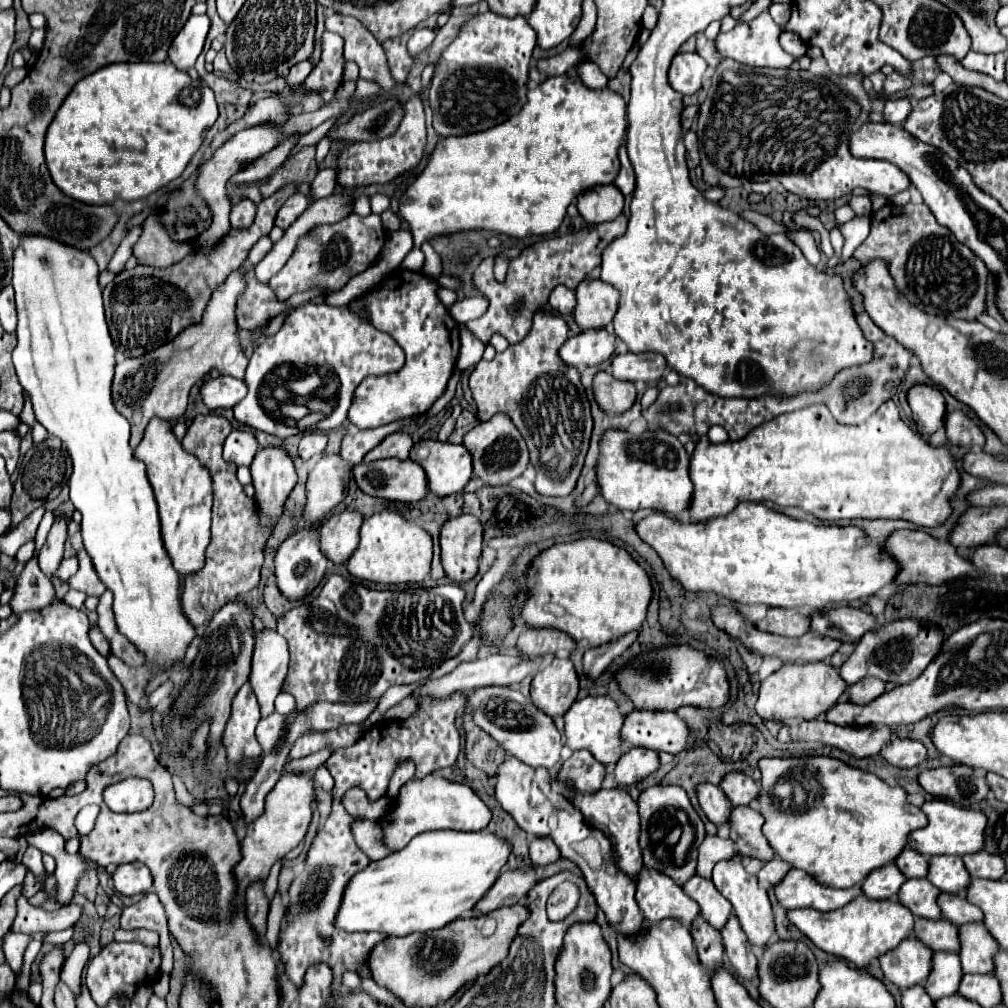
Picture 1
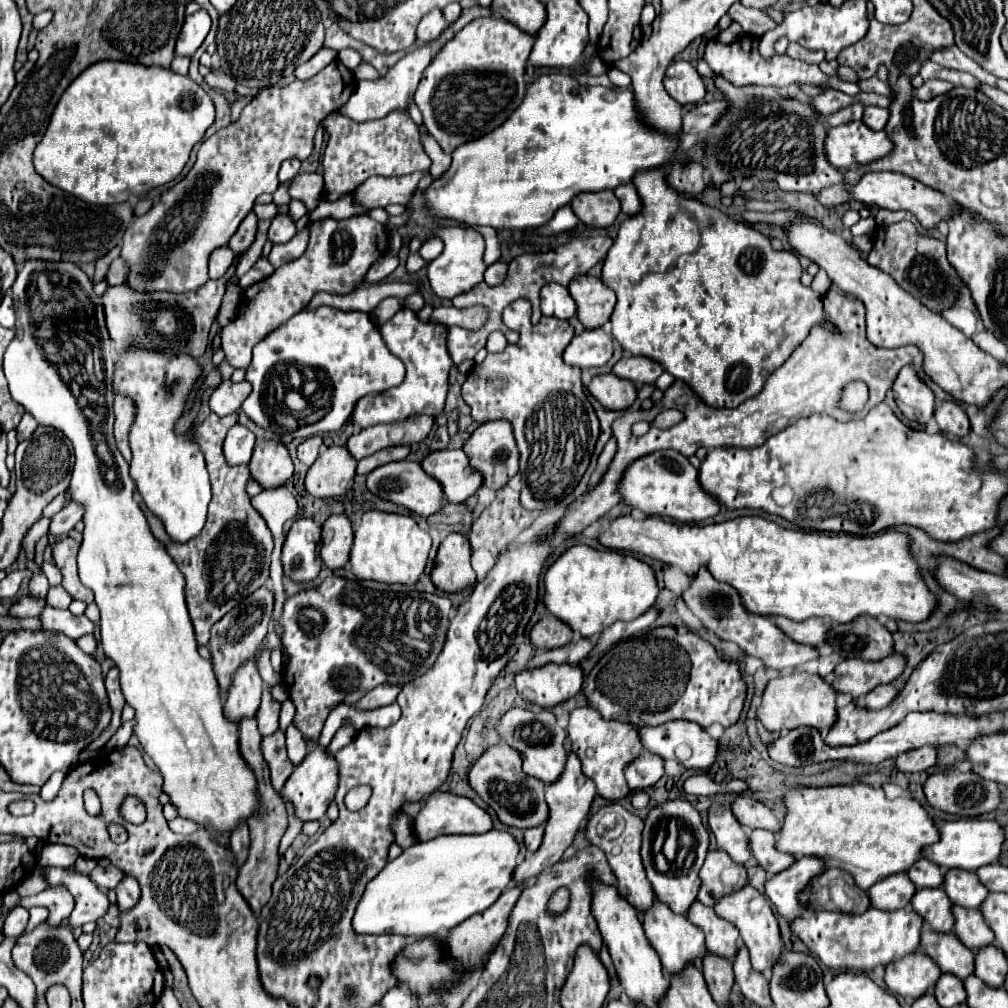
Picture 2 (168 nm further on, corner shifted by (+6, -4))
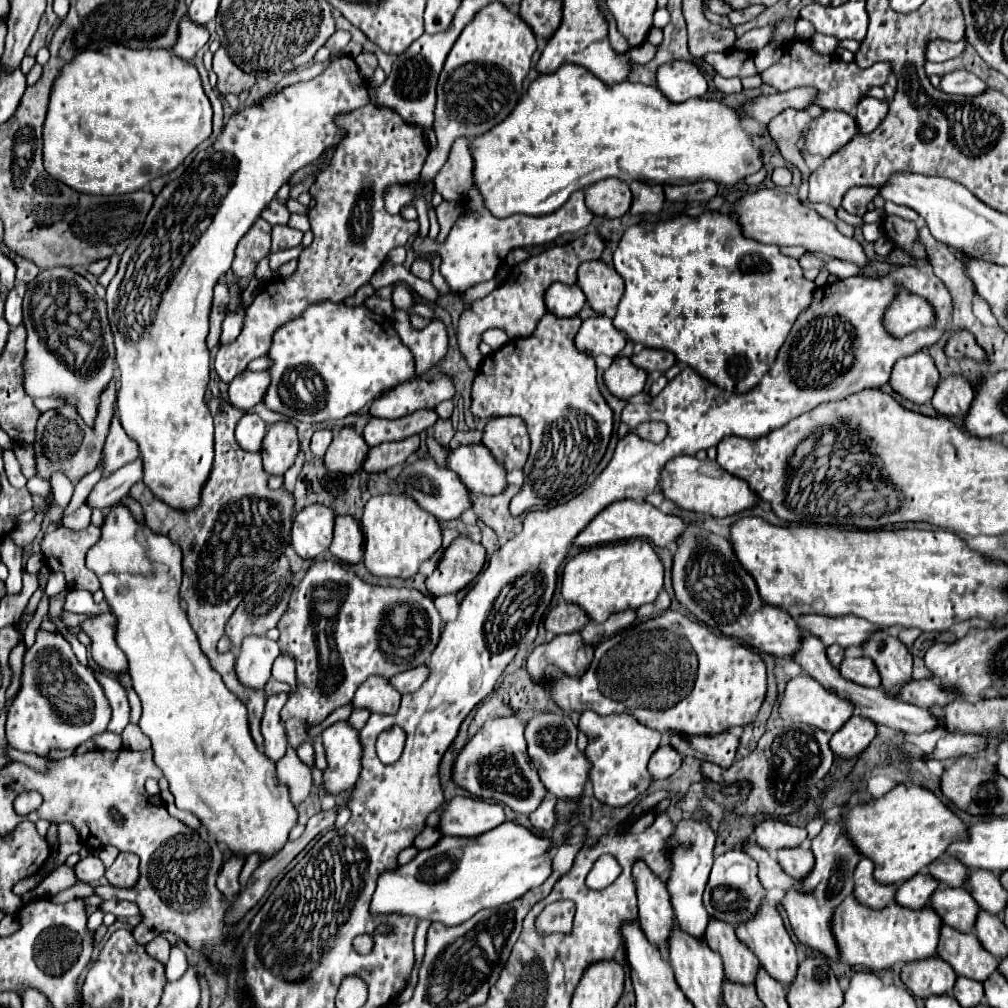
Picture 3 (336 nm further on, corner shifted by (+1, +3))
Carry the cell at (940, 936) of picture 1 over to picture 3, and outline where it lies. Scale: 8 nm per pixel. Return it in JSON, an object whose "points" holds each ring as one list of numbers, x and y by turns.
{"points":[[954,928,940,930,940,958,946,960,958,976,984,982,998,966,998,960,976,940,976,936,962,934]]}

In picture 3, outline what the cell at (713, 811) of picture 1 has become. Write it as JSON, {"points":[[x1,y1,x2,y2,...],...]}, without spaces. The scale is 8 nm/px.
{"points":[[746,838,742,842,742,852,746,852,748,856,752,856,758,862,758,866,760,866,758,876,760,876,762,886,770,892,768,894,770,902,778,902,790,886,798,886,798,882,792,880,788,874,784,874,780,864,776,864,776,858,770,856,764,848,760,848,760,844]]}

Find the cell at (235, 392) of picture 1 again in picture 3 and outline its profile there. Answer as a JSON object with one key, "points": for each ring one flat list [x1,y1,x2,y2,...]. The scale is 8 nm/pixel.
{"points":[[244,370,228,384,228,400,234,408,250,410,262,402,262,396,270,384,268,372,250,372]]}

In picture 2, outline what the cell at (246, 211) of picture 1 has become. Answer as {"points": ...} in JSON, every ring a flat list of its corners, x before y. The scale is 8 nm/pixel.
{"points":[[255,213,247,215,247,219,243,219,243,223,239,225,237,233,231,237,229,247,231,247,231,251,233,251,235,255,243,255,243,253,247,253,249,247,253,245,253,241,255,241,255,233,257,233,257,221,259,221,259,219,257,219]]}

